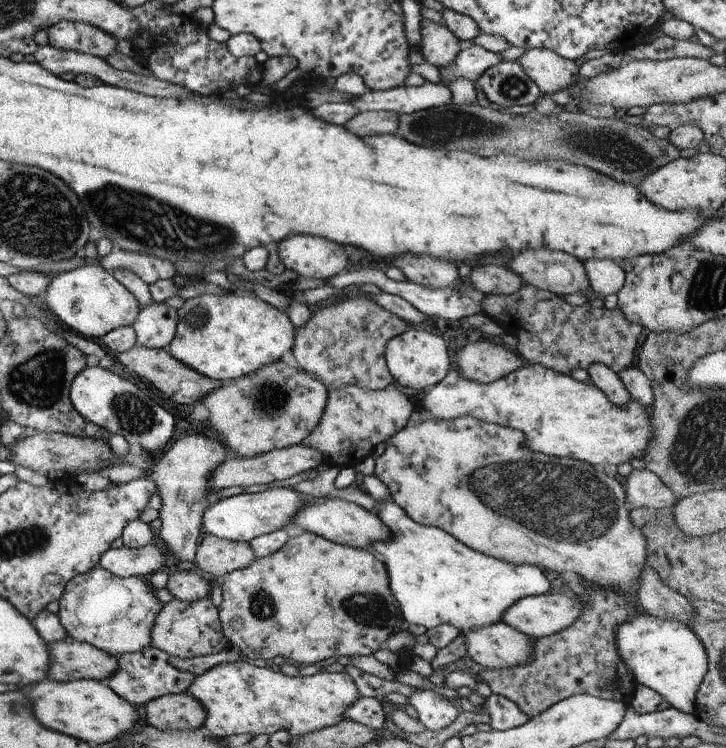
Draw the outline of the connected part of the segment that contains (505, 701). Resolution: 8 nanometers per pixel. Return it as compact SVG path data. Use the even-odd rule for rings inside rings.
M496 693L485 698L482 709L490 714L490 724L495 731L507 731L531 719L515 702Z

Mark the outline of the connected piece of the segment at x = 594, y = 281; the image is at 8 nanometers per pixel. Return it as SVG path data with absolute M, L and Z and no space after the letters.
M590 260L590 262L584 262L584 268L591 287L600 294L617 293L627 279L624 270L610 260Z

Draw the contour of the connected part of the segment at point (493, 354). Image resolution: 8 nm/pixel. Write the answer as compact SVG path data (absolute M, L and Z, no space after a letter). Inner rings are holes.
M476 342L457 352L456 364L463 377L486 384L521 369L523 359L500 344Z

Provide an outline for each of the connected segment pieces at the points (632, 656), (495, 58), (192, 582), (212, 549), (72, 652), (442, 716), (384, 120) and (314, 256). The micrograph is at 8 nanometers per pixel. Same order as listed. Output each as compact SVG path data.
M639 613L618 623L613 628L613 639L620 658L635 676L636 683L656 690L670 707L685 713L695 712L697 690L708 670L708 655L688 624Z
M472 43L460 51L457 59L451 65L437 68L445 78L442 84L449 86L451 80L456 77L466 77L476 83L488 68L502 61L504 60L500 53L486 50L483 46Z
M183 568L169 576L166 587L175 599L194 602L200 599L210 598L210 583L204 575L193 570Z
M206 533L200 539L193 562L206 574L222 578L235 570L246 568L256 558L249 542L231 541Z
M72 639L50 645L51 668L47 678L67 683L75 680L103 681L119 669L114 655L96 648L93 644Z
M418 689L409 699L408 708L401 708L418 718L426 729L434 732L450 726L462 709L462 706L451 704L433 691Z
M392 111L354 112L353 118L344 126L358 136L394 134L399 127L400 114Z
M290 236L280 244L279 257L284 267L298 276L322 280L340 274L348 264L342 246L334 248L334 242L316 236Z

